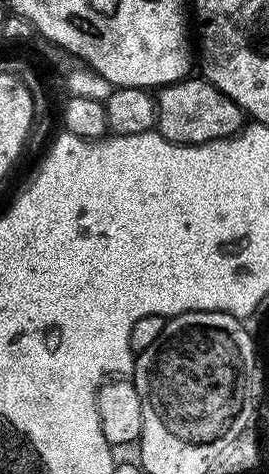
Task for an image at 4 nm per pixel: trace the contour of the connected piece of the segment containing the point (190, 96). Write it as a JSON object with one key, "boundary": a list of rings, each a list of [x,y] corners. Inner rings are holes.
{"boundary":[[[186,75],[180,81],[160,86],[156,90],[155,100],[156,132],[176,145],[206,145],[233,137],[241,132],[247,121],[247,114],[241,110],[239,103],[235,103],[235,99],[231,99],[231,95],[223,95],[219,87],[200,75]]]}

